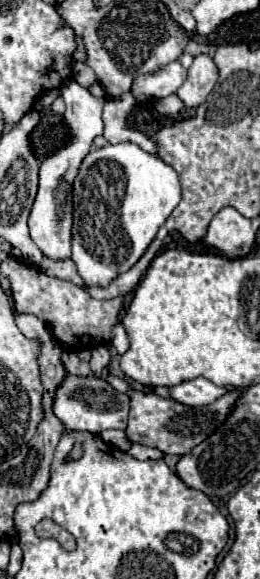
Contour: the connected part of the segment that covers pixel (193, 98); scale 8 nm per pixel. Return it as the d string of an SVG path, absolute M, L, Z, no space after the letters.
M207 54L195 56L185 84L177 90L177 96L183 100L185 108L197 108L205 102L207 94L213 90L217 82L217 66Z

